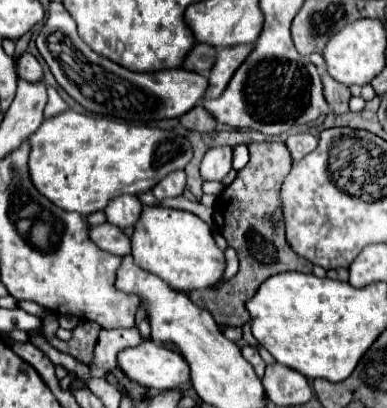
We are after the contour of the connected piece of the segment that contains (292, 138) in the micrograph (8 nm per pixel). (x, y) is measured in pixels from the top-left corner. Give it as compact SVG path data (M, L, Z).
M295 133L295 135L289 135L285 143L287 143L289 151L291 151L293 161L301 161L305 155L315 151L317 137L313 137L311 133Z

